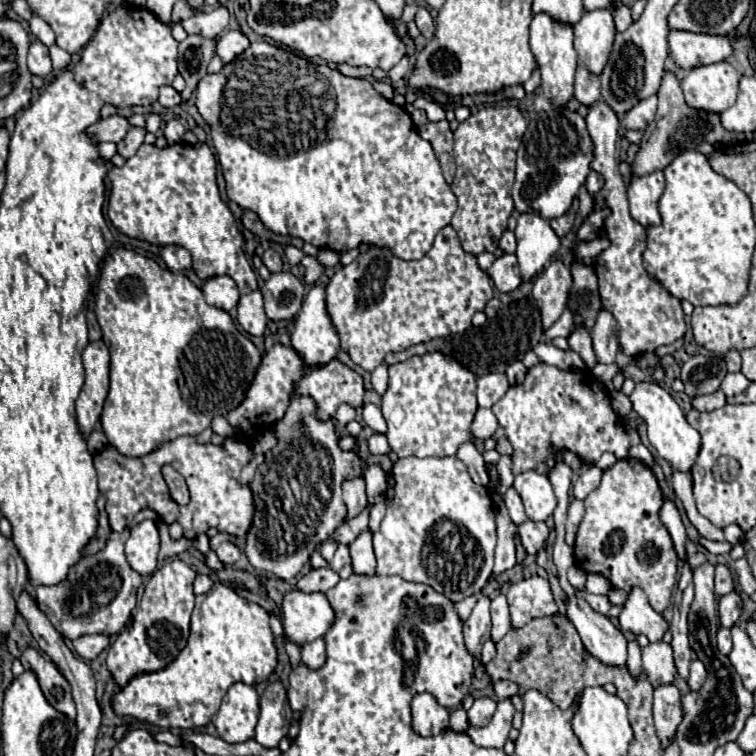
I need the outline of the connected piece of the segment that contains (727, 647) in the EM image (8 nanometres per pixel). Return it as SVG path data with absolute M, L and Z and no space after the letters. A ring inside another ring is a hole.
M719 629L719 633L717 633L717 647L719 647L719 651L723 653L723 655L729 655L729 651L731 651L731 631L729 629Z

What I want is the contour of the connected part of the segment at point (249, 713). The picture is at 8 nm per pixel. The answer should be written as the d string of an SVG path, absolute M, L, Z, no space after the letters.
M235 683L225 693L213 725L217 733L227 743L243 743L253 739L255 725L259 717L259 695L255 687L245 683Z

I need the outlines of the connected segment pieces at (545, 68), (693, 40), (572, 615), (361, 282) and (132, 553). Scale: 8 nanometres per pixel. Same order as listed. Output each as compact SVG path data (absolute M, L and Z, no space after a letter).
M545 13L535 15L529 29L531 29L531 51L541 71L543 93L553 105L567 107L569 99L573 97L573 77L575 77L575 67L577 67L577 53L573 49L573 29L563 23L553 21Z
M669 31L669 53L677 67L693 69L699 65L711 65L725 61L733 53L729 37L699 35L689 31Z
M579 597L565 599L567 617L575 625L585 649L603 665L627 663L627 639L625 635L601 613L595 613L589 603Z
M451 225L443 227L443 231L437 235L433 247L429 249L429 253L419 259L419 261L403 261L403 259L395 259L395 255L391 255L391 251L387 249L365 249L351 265L343 267L341 271L335 271L335 275L329 279L329 285L325 289L325 307L327 307L327 313L329 313L329 319L341 339L341 349L351 357L353 363L357 363L361 369L365 371L373 371L377 365L383 363L383 357L389 353L389 351L405 351L407 347L411 345L417 345L417 343L427 343L435 337L447 337L447 335L453 335L453 333L463 333L465 329L471 327L471 317L477 313L477 311L483 311L487 301L493 297L493 287L491 287L491 279L485 275L485 271L479 269L479 265L475 263L475 255L471 253L465 253L459 239L455 237L455 229Z
M141 521L131 529L131 535L125 545L125 555L139 575L149 577L157 569L157 553L159 553L159 533L153 521Z

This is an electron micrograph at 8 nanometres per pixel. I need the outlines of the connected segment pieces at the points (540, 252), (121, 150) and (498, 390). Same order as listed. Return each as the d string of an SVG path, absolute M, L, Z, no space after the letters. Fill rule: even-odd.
M537 213L519 215L515 237L519 273L523 281L529 281L537 273L541 273L545 265L551 261L551 257L557 253L559 237L555 235L555 231L551 231L549 223Z
M131 127L127 131L127 135L117 143L117 153L123 155L125 159L129 159L131 155L135 155L135 151L141 147L143 137L145 137L145 129L143 127Z
M489 373L477 379L477 403L481 407L493 407L509 389L505 373Z

